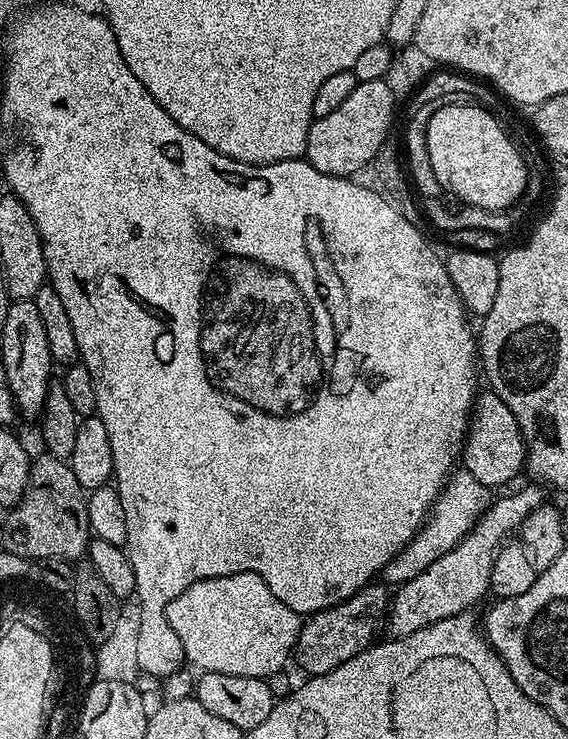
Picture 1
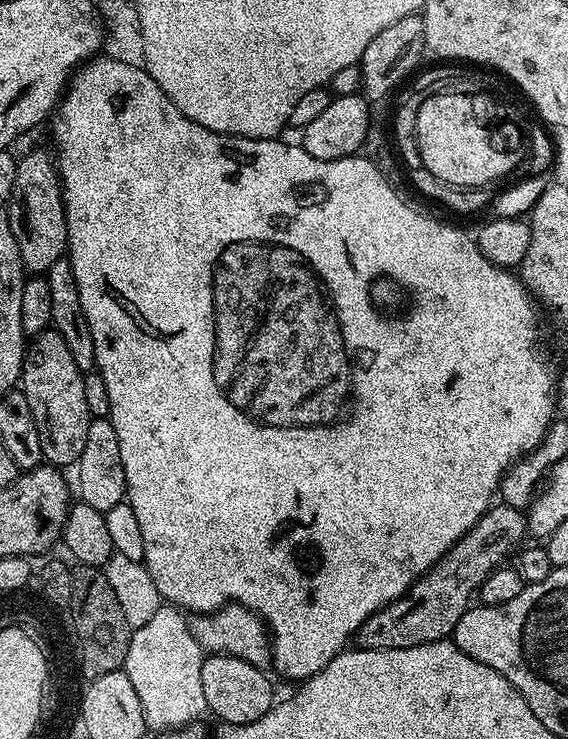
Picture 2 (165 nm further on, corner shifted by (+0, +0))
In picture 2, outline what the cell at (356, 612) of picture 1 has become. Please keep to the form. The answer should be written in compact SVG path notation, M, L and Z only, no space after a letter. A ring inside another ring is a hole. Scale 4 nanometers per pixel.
M503 502L493 503L429 572L419 576L397 600L362 622L355 643L370 650L398 650L449 639L458 626L458 618L473 607L482 582L505 563L504 556L513 551L512 556L525 543L523 540L526 540L525 513Z

